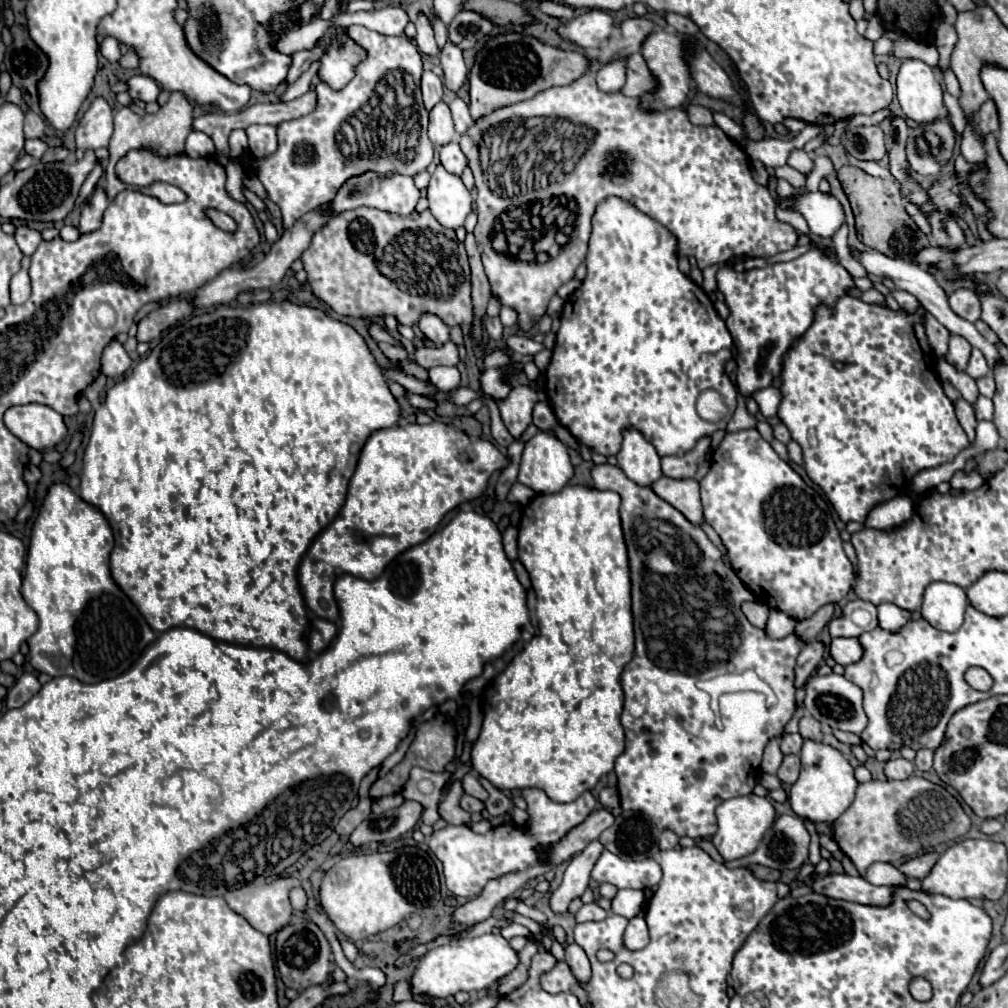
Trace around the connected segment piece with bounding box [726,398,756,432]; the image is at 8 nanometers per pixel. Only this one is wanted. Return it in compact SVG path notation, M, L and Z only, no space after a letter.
M740 398L740 400L738 400L738 408L736 408L732 420L730 420L728 426L726 426L726 432L748 430L748 428L754 428L754 426L756 426L756 418L750 416L750 414L746 412L746 408L744 408L744 400Z

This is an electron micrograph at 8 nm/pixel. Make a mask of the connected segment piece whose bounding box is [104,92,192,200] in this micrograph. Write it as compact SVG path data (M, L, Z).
M172 92L170 100L166 102L166 106L162 106L156 114L146 114L146 116L138 116L134 110L130 110L128 106L124 106L124 110L120 108L114 116L114 134L112 134L112 140L108 144L108 150L110 150L110 162L106 166L106 196L108 200L114 200L118 192L126 190L128 184L122 182L118 176L116 176L116 162L128 154L130 150L140 150L140 148L146 148L158 156L176 156L176 154L184 154L184 142L186 142L186 136L190 134L190 128L192 126L192 104L186 100L186 96L182 92Z

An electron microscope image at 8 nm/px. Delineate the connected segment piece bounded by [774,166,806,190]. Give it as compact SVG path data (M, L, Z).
M780 166L780 168L776 168L774 172L776 172L776 178L784 178L786 182L790 182L794 190L802 190L804 184L806 184L806 176L800 174L798 170L790 168L790 166Z

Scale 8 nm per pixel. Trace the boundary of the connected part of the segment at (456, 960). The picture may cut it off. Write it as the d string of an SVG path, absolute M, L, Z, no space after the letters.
M500 932L484 934L478 938L464 936L446 946L432 948L422 956L418 968L412 972L412 990L414 994L422 994L426 998L446 998L460 990L484 990L492 986L498 978L510 974L518 966L518 962L518 952Z

